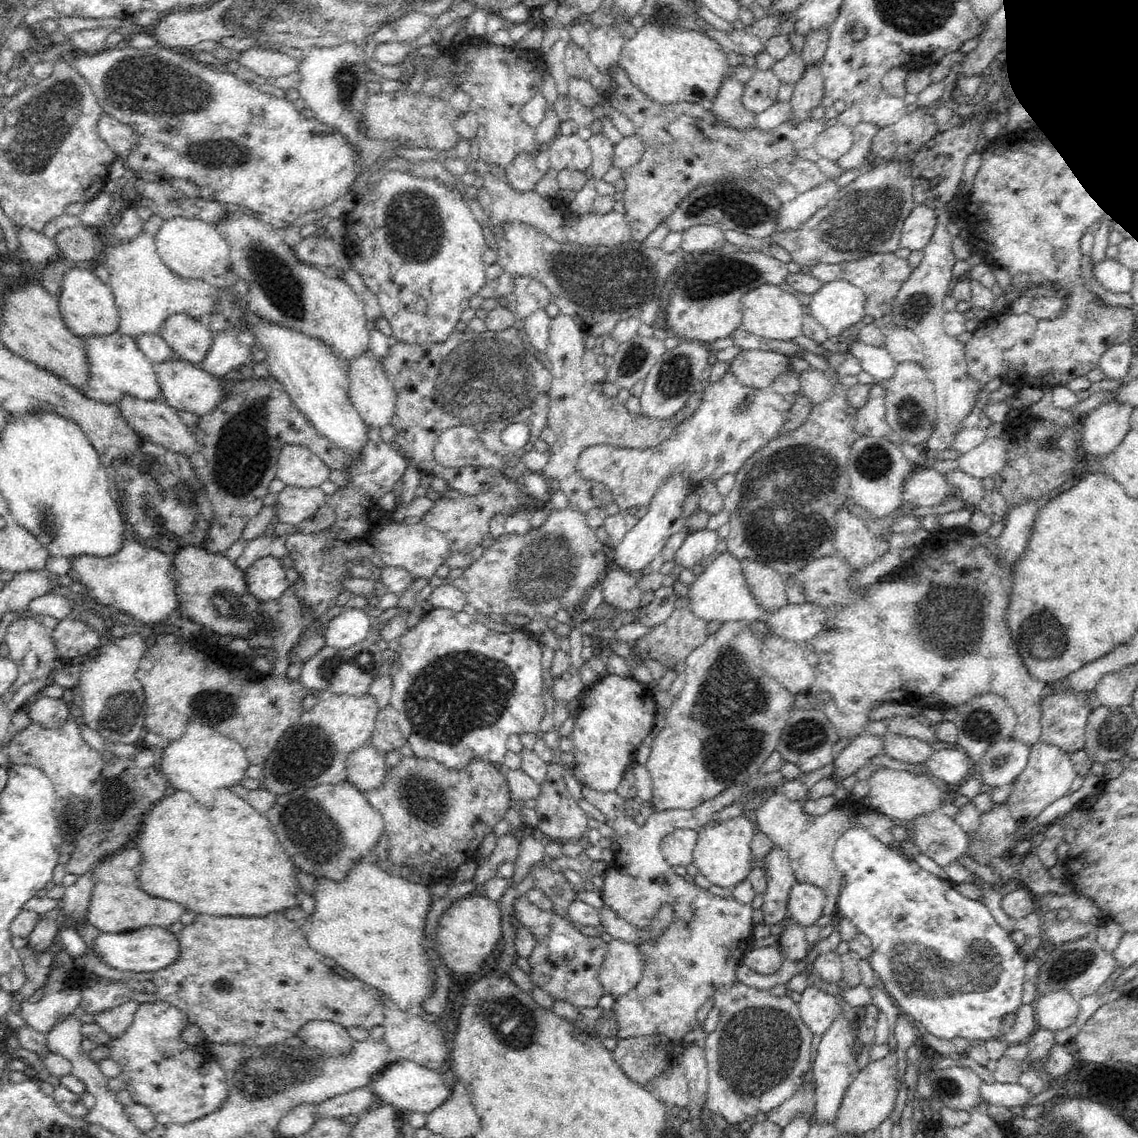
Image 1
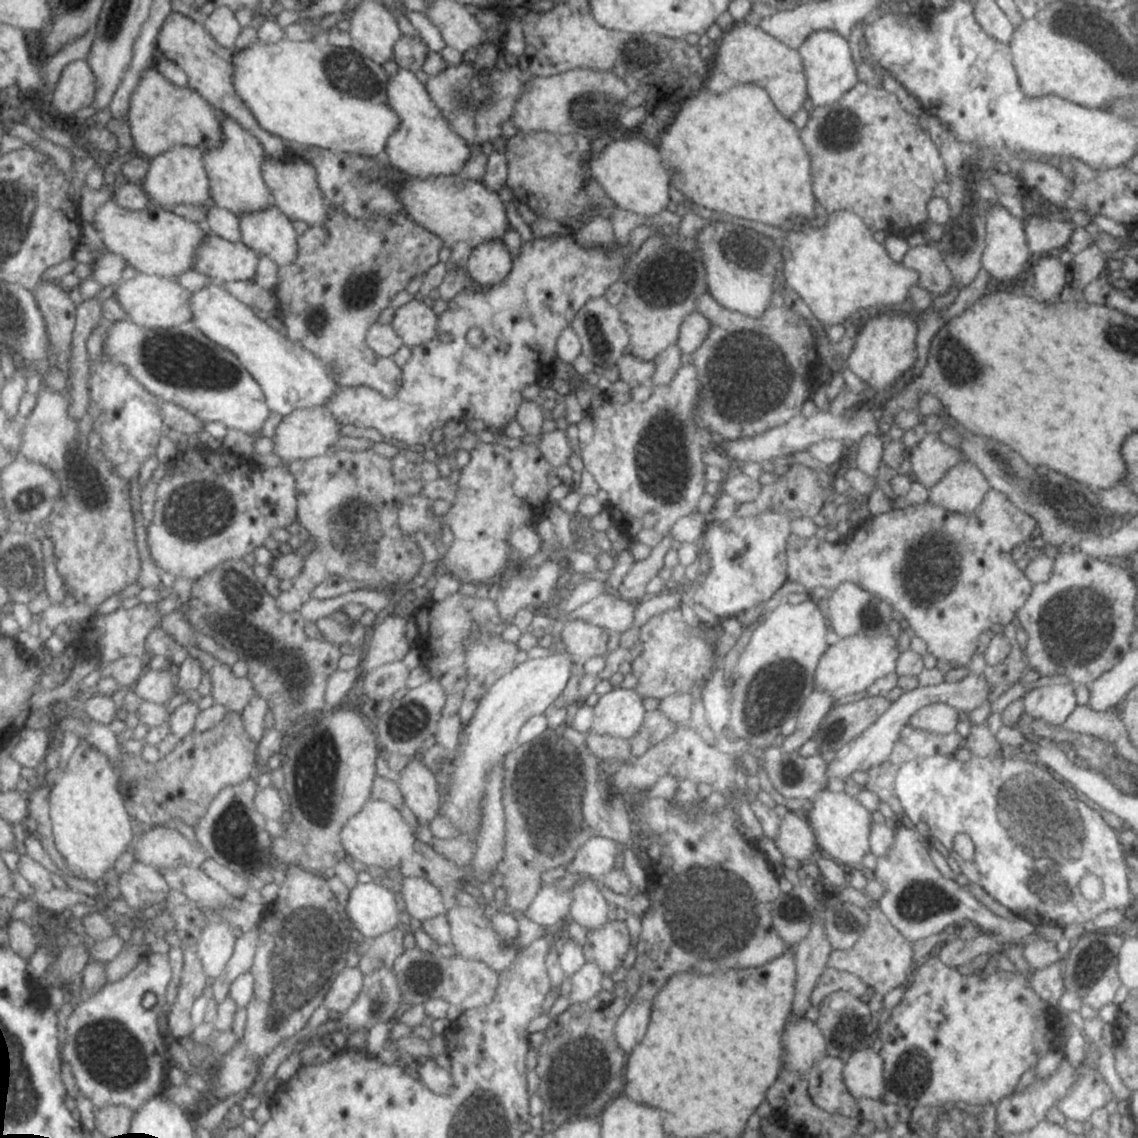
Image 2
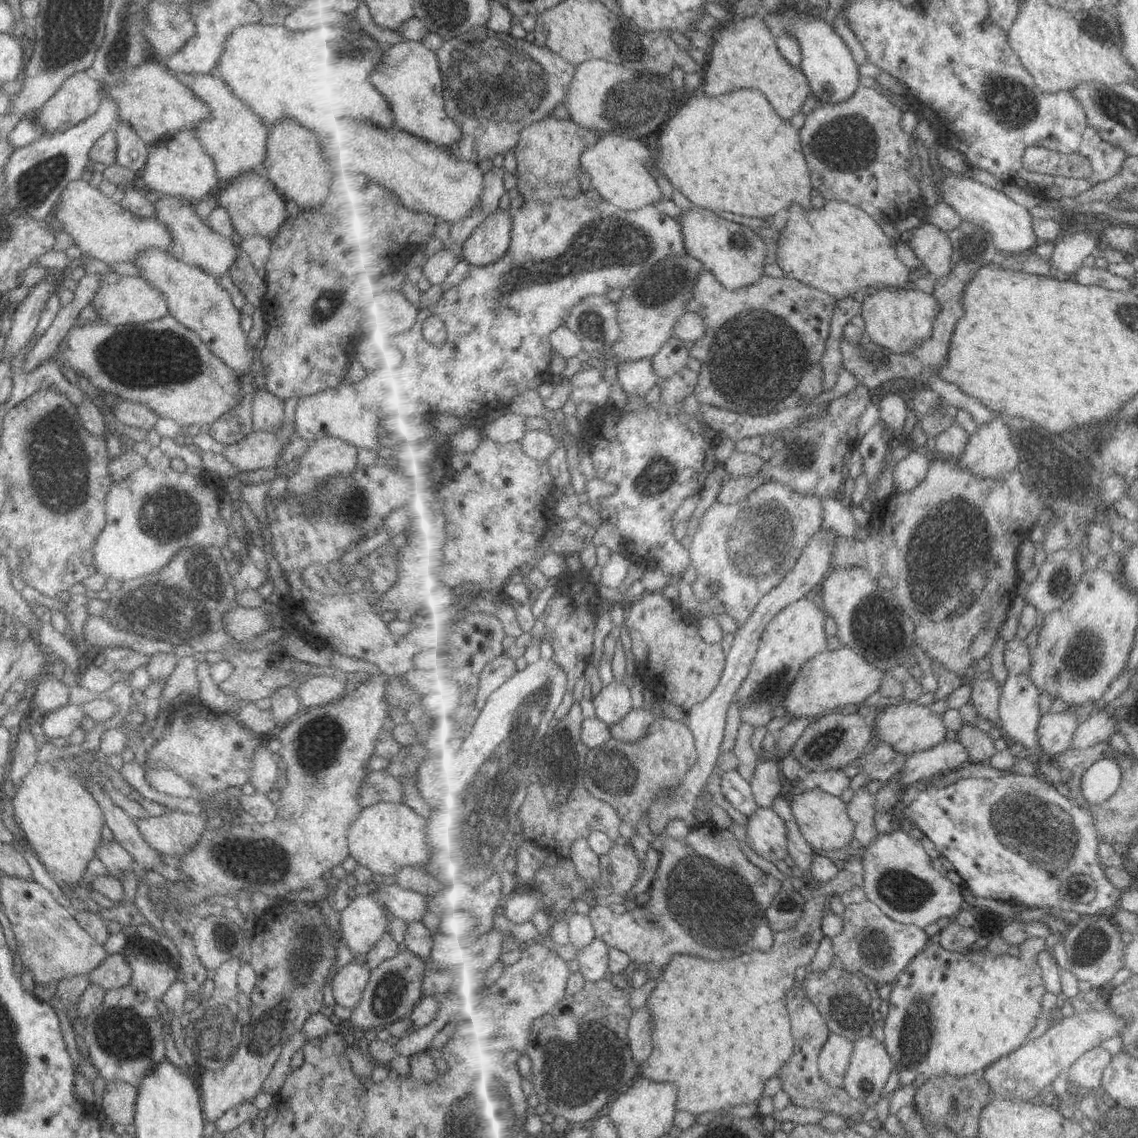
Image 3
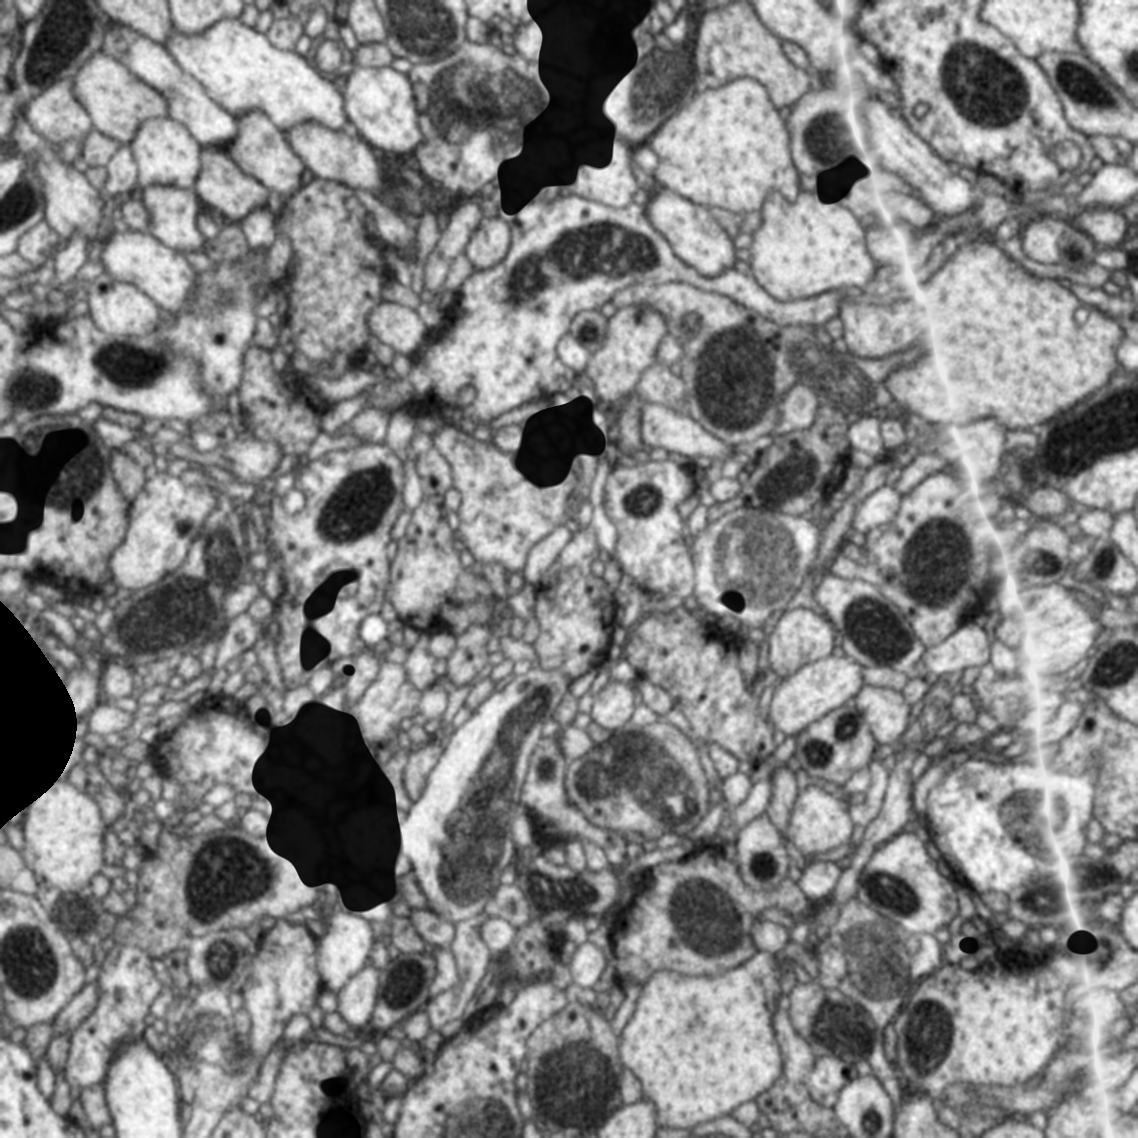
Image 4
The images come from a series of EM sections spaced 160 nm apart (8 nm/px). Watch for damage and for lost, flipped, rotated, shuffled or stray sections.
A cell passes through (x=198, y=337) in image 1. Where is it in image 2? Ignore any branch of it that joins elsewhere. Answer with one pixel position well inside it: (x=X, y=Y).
(x=220, y=259)

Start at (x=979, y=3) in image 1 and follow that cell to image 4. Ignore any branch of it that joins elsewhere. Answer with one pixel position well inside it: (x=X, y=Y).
(x=94, y=1099)

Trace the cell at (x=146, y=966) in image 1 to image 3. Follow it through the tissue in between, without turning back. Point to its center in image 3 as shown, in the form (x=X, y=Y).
(x=826, y=62)

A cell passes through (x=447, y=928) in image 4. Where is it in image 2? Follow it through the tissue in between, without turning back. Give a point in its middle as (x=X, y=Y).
(x=472, y=933)

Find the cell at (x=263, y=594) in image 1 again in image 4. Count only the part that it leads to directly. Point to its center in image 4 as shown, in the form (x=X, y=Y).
(x=490, y=240)

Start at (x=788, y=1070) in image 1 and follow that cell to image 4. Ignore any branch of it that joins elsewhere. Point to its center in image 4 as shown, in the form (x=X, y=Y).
(x=1050, y=632)

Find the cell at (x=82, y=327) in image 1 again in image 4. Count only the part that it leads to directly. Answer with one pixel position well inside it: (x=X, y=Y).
(x=168, y=153)

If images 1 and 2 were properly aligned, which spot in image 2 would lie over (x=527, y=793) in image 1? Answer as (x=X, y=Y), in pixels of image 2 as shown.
(x=774, y=475)

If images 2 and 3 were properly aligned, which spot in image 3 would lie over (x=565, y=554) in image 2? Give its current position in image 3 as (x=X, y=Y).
(x=562, y=552)

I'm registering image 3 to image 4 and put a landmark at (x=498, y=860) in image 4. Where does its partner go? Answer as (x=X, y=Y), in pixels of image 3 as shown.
(x=507, y=848)

